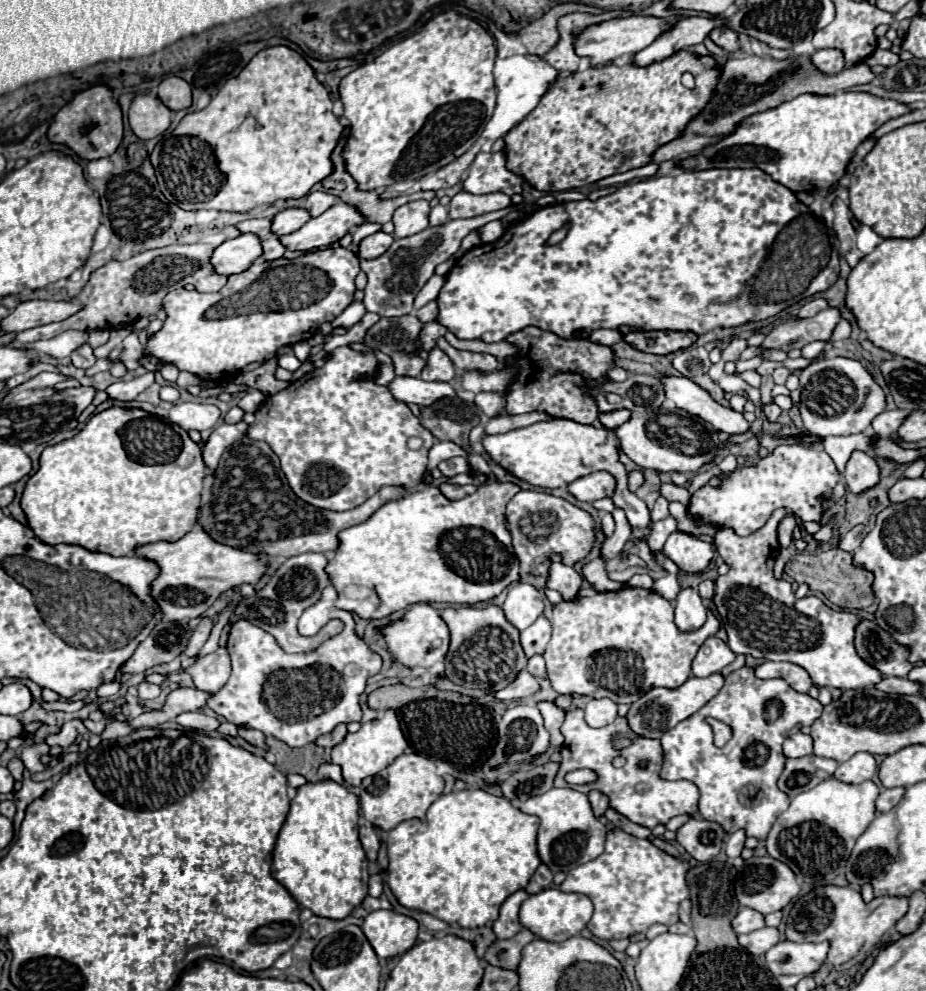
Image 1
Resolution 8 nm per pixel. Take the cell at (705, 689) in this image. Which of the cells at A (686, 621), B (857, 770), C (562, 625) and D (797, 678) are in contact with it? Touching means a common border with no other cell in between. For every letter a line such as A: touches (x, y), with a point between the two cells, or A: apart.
A: apart
B: apart
C: touches (663, 687)
D: apart

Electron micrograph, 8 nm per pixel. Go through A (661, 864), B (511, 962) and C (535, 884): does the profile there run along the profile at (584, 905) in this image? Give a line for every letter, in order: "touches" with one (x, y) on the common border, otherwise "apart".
A: touches (583, 895)
B: touches (529, 930)
C: touches (542, 889)

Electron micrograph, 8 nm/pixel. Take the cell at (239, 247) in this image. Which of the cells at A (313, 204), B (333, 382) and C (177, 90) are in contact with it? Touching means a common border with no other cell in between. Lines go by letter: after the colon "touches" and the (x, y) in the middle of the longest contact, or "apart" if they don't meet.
A: apart
B: apart
C: apart

